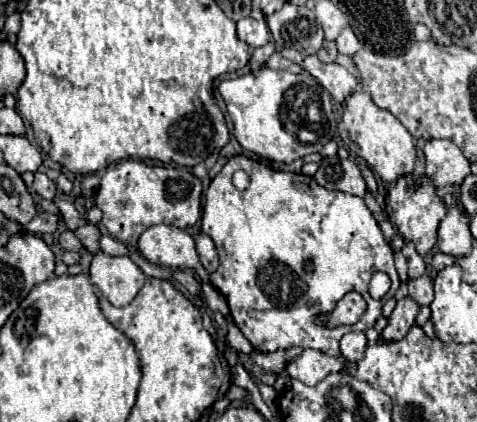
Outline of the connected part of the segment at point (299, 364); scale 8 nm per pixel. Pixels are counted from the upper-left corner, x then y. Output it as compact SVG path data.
M304 350L294 362L286 366L290 378L296 378L308 386L316 386L328 374L344 370L344 360L336 356L328 356L318 350Z

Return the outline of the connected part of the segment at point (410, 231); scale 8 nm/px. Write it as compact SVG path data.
M408 174L404 178L398 178L398 182L394 182L394 186L390 188L388 196L390 196L390 208L392 208L392 222L396 224L398 232L402 234L404 240L414 242L420 256L426 256L436 244L436 230L440 220L448 212L448 206L436 194L436 188L432 186L432 182L428 182L426 176Z

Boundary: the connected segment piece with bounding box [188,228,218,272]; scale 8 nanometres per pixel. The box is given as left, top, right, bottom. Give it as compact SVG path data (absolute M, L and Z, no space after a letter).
M194 228L188 230L196 242L196 250L200 254L200 262L202 266L208 270L208 272L214 272L218 268L218 252L216 252L216 246L214 246L214 240L204 234L204 232L198 232Z

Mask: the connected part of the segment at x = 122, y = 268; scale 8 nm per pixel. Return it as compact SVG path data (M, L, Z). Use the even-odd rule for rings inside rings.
M98 252L90 264L90 280L114 306L126 306L144 286L144 272L128 256Z

